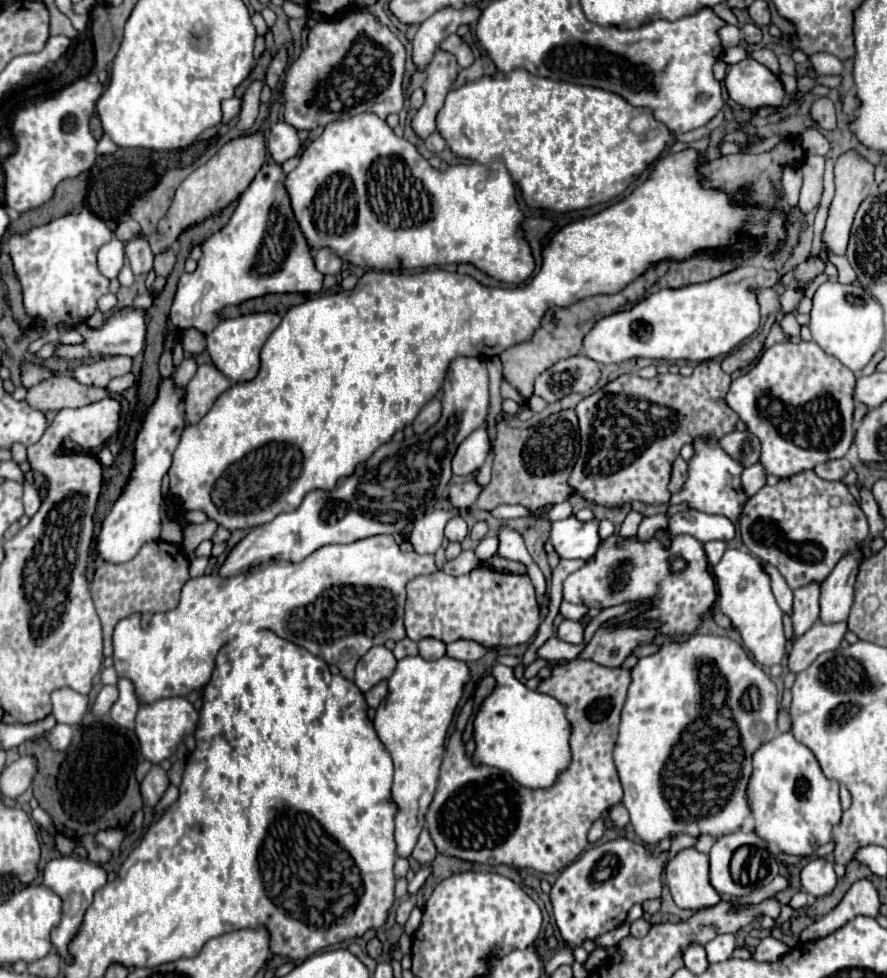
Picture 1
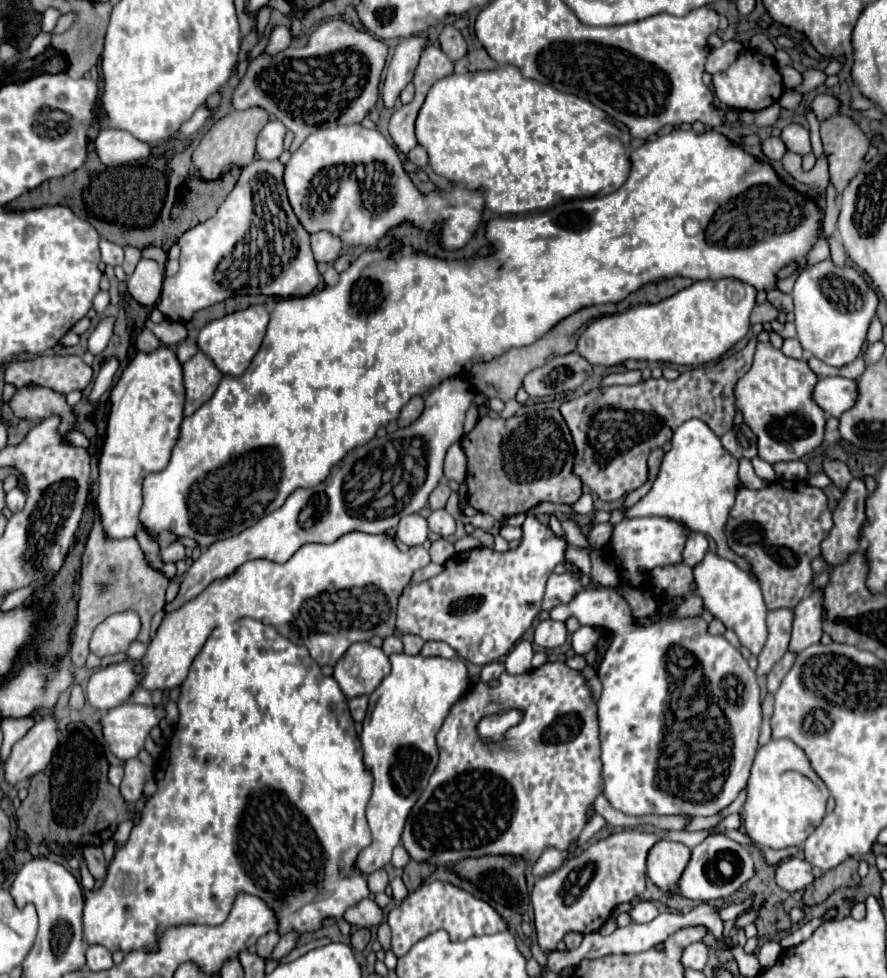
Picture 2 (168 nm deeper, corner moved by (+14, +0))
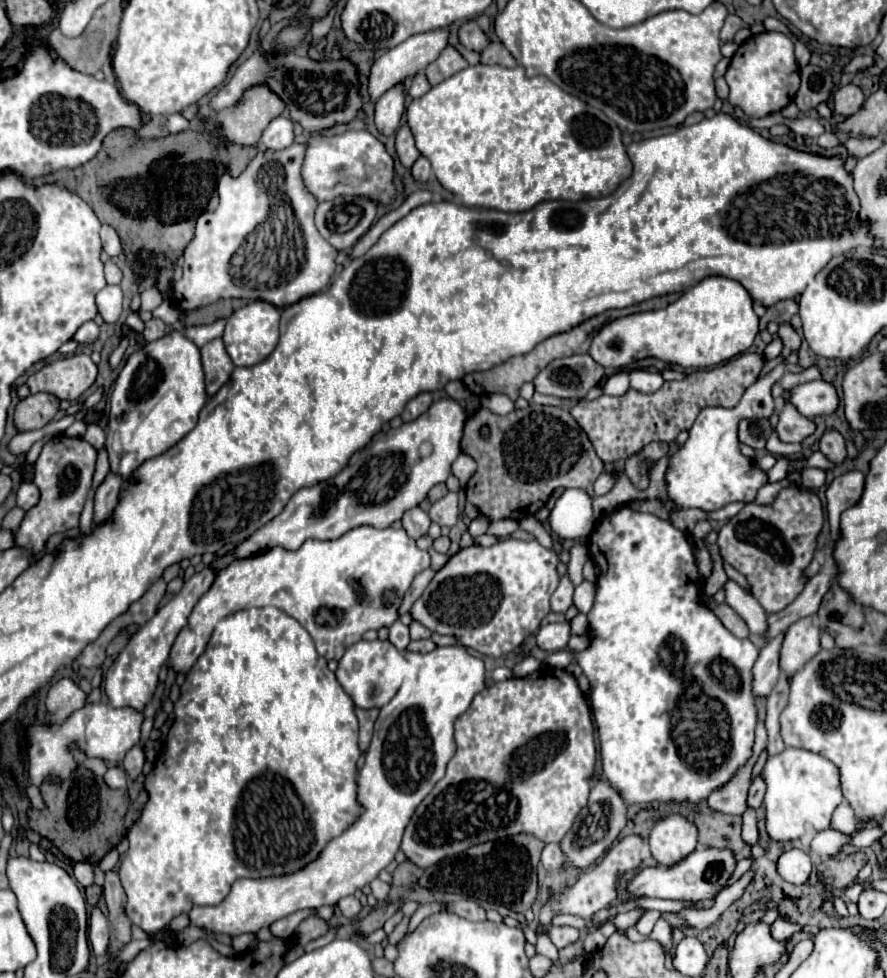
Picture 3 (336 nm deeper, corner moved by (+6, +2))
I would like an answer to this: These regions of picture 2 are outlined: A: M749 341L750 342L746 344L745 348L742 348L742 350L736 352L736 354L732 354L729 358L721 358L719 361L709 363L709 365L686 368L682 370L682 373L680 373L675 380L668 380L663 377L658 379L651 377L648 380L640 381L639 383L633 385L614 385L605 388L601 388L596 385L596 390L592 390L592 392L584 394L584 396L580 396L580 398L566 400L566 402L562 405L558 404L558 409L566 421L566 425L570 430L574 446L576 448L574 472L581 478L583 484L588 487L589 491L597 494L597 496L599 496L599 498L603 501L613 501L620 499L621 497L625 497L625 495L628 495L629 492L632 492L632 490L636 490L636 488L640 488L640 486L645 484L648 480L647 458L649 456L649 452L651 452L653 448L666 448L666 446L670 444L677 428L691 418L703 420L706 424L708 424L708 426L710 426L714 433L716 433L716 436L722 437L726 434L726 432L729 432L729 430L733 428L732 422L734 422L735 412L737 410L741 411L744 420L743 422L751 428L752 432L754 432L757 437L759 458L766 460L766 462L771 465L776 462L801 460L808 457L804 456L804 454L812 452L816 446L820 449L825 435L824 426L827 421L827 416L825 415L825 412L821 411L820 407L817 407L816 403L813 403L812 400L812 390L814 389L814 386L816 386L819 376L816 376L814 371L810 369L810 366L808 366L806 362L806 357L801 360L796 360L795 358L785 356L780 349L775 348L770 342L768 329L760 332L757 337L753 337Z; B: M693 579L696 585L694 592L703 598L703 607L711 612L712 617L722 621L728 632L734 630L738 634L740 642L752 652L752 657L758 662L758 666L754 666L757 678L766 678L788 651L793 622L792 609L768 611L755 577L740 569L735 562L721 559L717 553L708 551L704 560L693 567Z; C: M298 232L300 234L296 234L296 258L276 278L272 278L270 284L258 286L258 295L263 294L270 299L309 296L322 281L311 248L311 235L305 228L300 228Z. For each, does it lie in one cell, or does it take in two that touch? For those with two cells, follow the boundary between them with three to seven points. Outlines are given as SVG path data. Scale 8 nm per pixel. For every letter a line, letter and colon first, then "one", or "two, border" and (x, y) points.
A: two, border (755, 337), (755, 350), (751, 366), (734, 386), (734, 404), (737, 409)
B: two, border (769, 611), (766, 614), (766, 638), (756, 658)
C: one

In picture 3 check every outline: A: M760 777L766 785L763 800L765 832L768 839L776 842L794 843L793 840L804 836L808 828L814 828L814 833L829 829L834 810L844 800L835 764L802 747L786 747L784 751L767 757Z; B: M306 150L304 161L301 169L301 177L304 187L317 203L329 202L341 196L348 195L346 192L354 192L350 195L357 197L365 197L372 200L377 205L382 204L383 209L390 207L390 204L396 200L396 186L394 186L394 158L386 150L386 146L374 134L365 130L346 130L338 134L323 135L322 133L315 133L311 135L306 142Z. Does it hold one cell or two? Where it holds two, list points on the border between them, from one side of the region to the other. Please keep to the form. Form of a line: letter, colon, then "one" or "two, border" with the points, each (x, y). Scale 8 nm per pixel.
A: one
B: one

